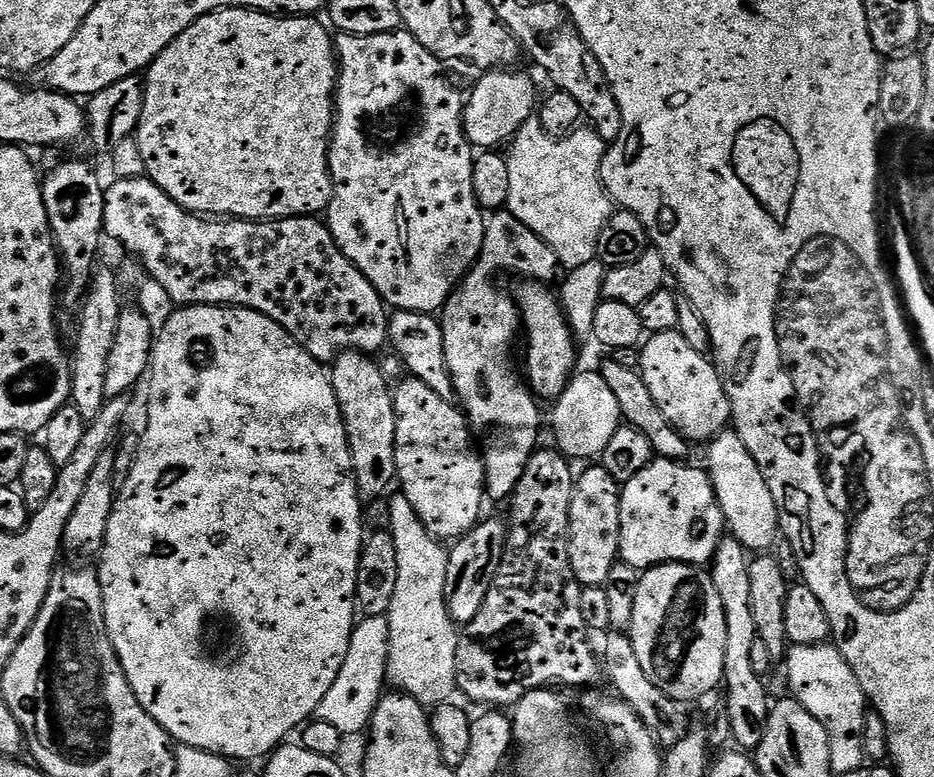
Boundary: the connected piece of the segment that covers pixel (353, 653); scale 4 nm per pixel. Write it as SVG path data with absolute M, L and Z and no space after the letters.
M363 617L352 629L345 661L334 684L318 704L315 719L335 726L341 735L364 732L371 725L374 710L377 709L377 704L386 688L388 659L389 622L387 617Z

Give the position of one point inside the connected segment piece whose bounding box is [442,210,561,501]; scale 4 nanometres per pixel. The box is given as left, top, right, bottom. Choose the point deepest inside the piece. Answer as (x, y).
(481, 324)

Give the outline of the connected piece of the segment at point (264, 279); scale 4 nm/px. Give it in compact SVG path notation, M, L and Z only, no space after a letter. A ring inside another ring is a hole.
M135 176L129 180L119 178L111 181L112 185L104 188L104 236L107 239L117 240L122 247L128 251L129 257L138 261L139 267L145 268L146 276L158 282L159 285L170 294L176 306L202 306L203 304L214 304L217 306L231 306L234 308L249 308L255 312L261 312L266 318L278 322L282 330L286 330L310 354L325 366L331 365L343 352L354 351L367 354L376 354L380 347L388 344L388 318L389 309L384 299L378 294L376 287L354 267L342 254L342 250L334 242L327 223L316 216L291 216L285 220L234 220L231 218L205 218L194 212L187 212L174 198L170 198L158 185L144 176Z

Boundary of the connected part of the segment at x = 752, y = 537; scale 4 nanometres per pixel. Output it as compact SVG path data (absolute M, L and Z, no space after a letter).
M735 430L721 432L707 448L706 471L712 478L727 531L749 553L767 553L776 536L778 540L780 519L774 506L774 494L770 494L770 486L766 486L766 478L762 478L758 462L754 462L750 450L746 450L742 438L738 438Z

